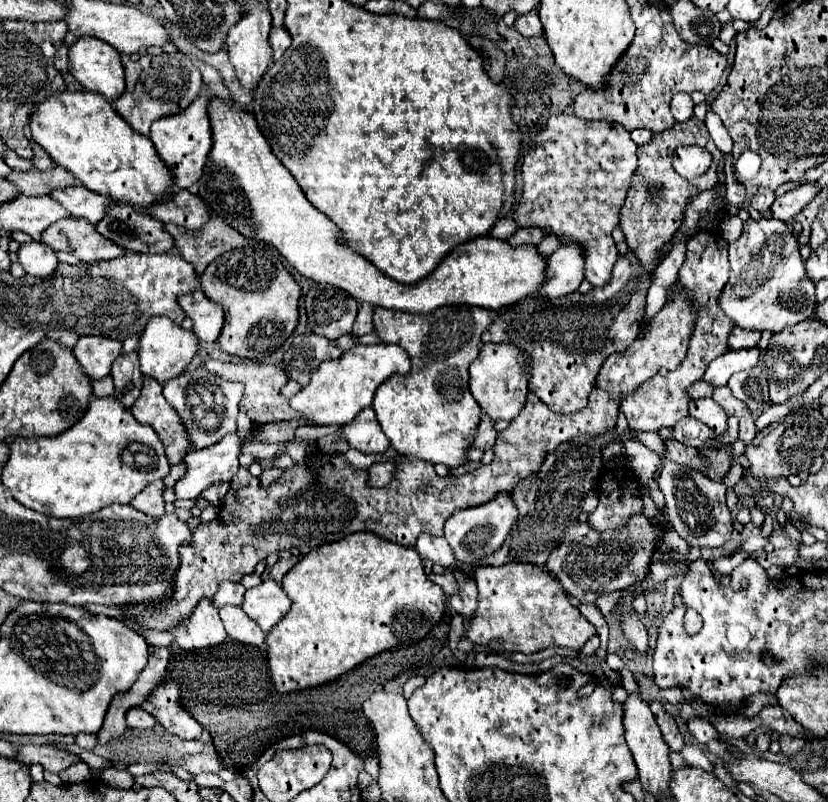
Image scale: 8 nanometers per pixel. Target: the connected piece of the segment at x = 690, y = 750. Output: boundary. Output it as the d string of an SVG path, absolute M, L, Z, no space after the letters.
M685 745L681 754L689 766L700 767L705 771L713 772L713 764L698 747Z

